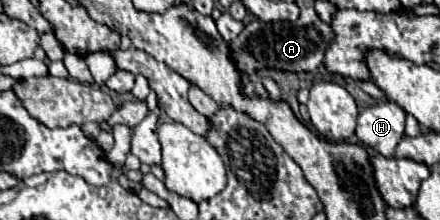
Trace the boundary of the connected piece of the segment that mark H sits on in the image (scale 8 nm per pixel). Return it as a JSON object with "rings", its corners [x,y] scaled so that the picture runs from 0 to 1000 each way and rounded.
{"rings":[[[864,455],[814,527],[809,618],[823,655],[886,718],[918,618],[918,536],[923,509],[900,464]]]}

